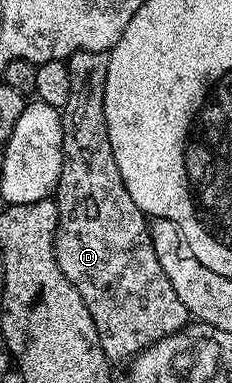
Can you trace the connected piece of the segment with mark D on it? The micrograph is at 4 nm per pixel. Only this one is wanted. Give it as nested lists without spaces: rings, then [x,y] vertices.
[[[75,51],[65,60],[69,69],[69,101],[61,109],[64,141],[63,164],[58,186],[53,191],[59,224],[55,230],[57,265],[71,277],[71,284],[82,294],[98,328],[101,349],[109,361],[130,361],[159,339],[169,337],[186,327],[189,316],[181,305],[165,269],[153,253],[148,216],[135,204],[123,184],[113,149],[109,145],[107,122],[103,112],[107,55],[102,51]]]

